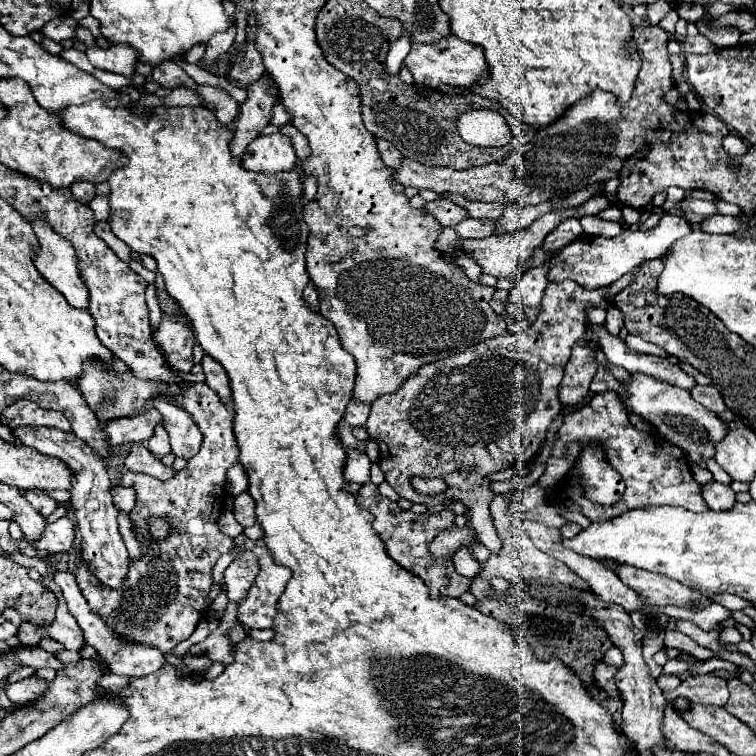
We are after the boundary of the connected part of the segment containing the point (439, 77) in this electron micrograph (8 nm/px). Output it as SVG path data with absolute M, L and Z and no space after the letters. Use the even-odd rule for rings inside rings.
M453 34L445 36L443 40L435 44L413 44L405 60L405 66L413 74L415 84L429 86L429 88L437 88L441 82L469 88L479 76L487 76L487 64L485 64L483 50L475 44L459 40Z

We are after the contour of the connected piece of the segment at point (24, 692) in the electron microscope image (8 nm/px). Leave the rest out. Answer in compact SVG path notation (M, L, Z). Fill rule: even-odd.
M25 678L25 680L14 683L14 686L6 686L7 696L13 700L15 706L33 702L47 690L47 682L41 678Z

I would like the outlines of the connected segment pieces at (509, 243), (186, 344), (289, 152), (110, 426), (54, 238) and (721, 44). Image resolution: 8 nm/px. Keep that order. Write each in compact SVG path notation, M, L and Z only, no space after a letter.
M599 194L599 196L593 196L591 200L587 200L579 210L553 210L553 212L549 212L549 214L545 214L543 218L539 218L539 220L535 220L535 224L531 224L531 228L527 228L527 230L521 230L521 232L515 232L515 234L503 234L503 236L487 236L487 238L459 238L459 248L469 256L469 258L473 258L481 268L483 268L483 272L485 274L491 274L491 276L515 276L515 278L521 278L521 268L519 268L519 264L523 262L523 260L527 260L531 254L533 254L533 250L537 248L537 246L541 246L543 244L543 240L545 240L545 236L551 232L551 230L555 230L555 224L559 224L563 218L567 218L567 216L577 216L577 218L581 218L581 216L585 216L585 214L599 214L601 210L605 210L605 208L609 208L609 206L613 206L613 202L605 196L605 194Z
M163 316L159 330L153 334L153 340L163 346L165 358L173 368L179 372L191 372L195 334L189 332L187 326Z
M281 132L259 136L255 142L247 146L247 152L243 154L243 166L247 170L257 172L281 172L295 168L297 156L291 144L289 136L283 136Z
M153 408L149 412L141 412L137 416L109 420L105 424L107 442L111 446L125 444L125 442L147 442L153 434L153 428L161 422L161 414Z
M35 216L35 220L31 220L31 224L33 224L35 236L39 240L39 248L33 254L37 270L43 274L43 278L53 288L57 288L67 298L67 302L71 306L75 306L75 308L87 308L89 292L87 292L83 280L79 278L79 270L77 270L77 264L75 264L75 248L71 248L71 244L67 240L63 240L55 230L51 230L51 226L47 224L47 220L43 220L43 216Z
M697 22L697 28L699 28L699 32L703 34L703 36L707 36L717 48L731 48L733 44L737 44L739 42L739 30L731 30L731 28L727 28L727 30L711 30L711 28L707 28L705 26L705 22Z

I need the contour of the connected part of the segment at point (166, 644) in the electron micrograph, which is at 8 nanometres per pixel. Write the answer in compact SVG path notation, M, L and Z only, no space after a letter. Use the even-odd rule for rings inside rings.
M189 384L185 396L175 398L175 402L177 402L183 410L187 410L187 412L191 414L191 418L195 420L195 424L197 424L199 430L203 432L203 446L201 446L199 454L193 456L193 458L187 462L187 466L185 466L183 470L179 470L171 480L161 482L161 480L155 480L155 478L151 478L151 476L145 476L145 500L143 500L143 502L137 502L135 508L131 510L131 530L133 530L133 536L135 536L135 540L139 542L139 548L141 548L143 554L141 554L141 558L131 558L131 568L129 568L127 580L123 580L123 588L117 588L117 590L113 590L113 588L103 588L103 584L99 584L99 580L95 580L95 576L91 576L91 570L83 564L81 554L79 554L79 558L75 560L75 578L77 578L79 586L81 586L81 592L83 592L85 600L89 602L91 610L93 610L95 614L99 614L99 616L105 620L105 624L107 624L109 628L115 628L115 632L119 632L119 636L123 636L123 640L135 640L137 644L151 644L151 648L159 648L163 654L165 654L165 652L171 652L179 642L187 640L187 638L193 634L193 630L197 628L197 624L203 620L205 608L211 606L211 600L207 602L207 596L209 596L209 592L211 592L211 588L213 588L211 568L213 568L213 564L215 564L223 554L227 554L227 552L233 550L233 540L231 540L229 536L225 536L225 534L217 528L217 518L221 516L221 512L223 512L223 508L225 508L225 500L227 500L227 488L225 488L225 484L227 484L227 470L229 470L231 464L235 464L237 458L239 458L239 446L237 446L237 442L235 442L233 428L231 428L231 424L233 424L233 410L231 410L227 404L223 404L223 400L221 400L207 384ZM151 516L165 516L165 518L169 520L171 534L169 534L167 538L151 538L151 532L149 532L149 518L151 518Z

